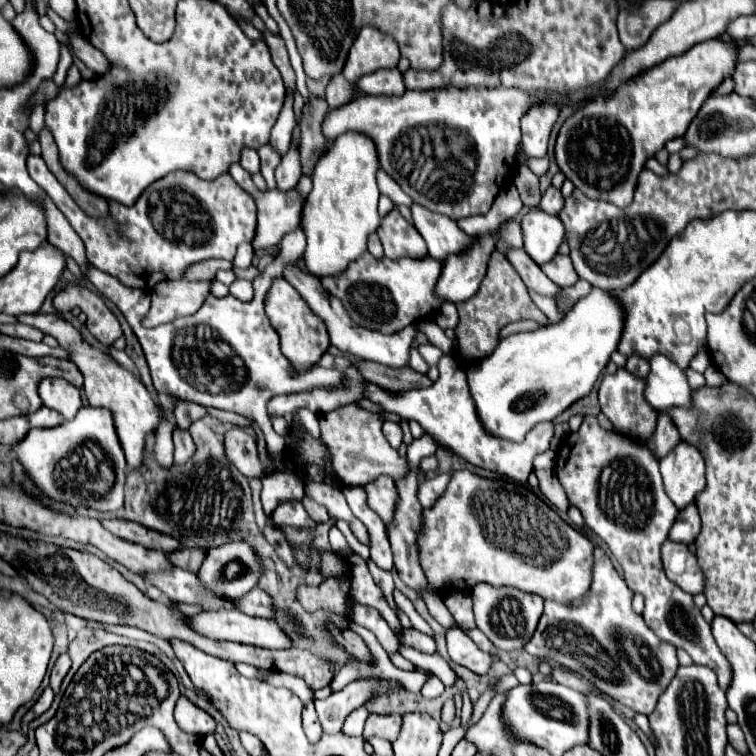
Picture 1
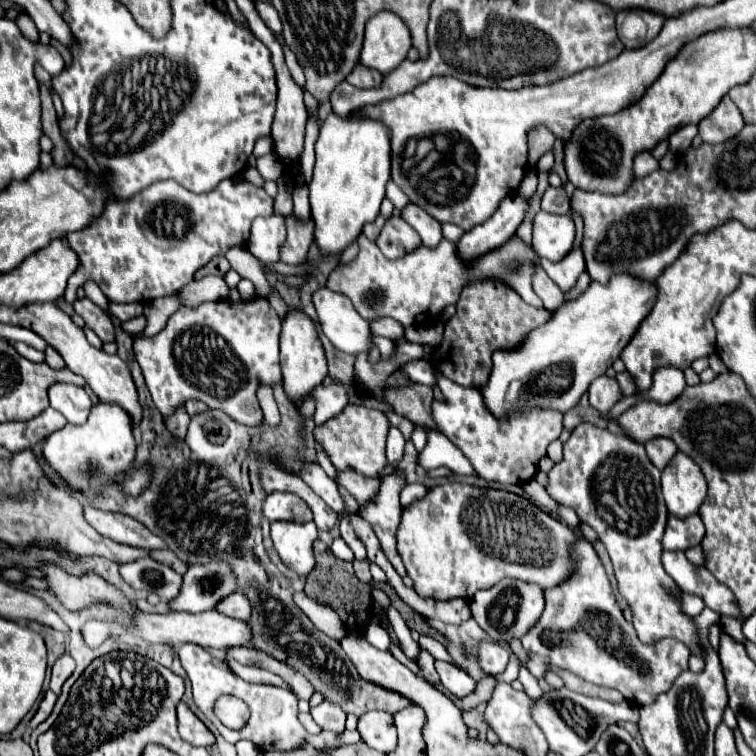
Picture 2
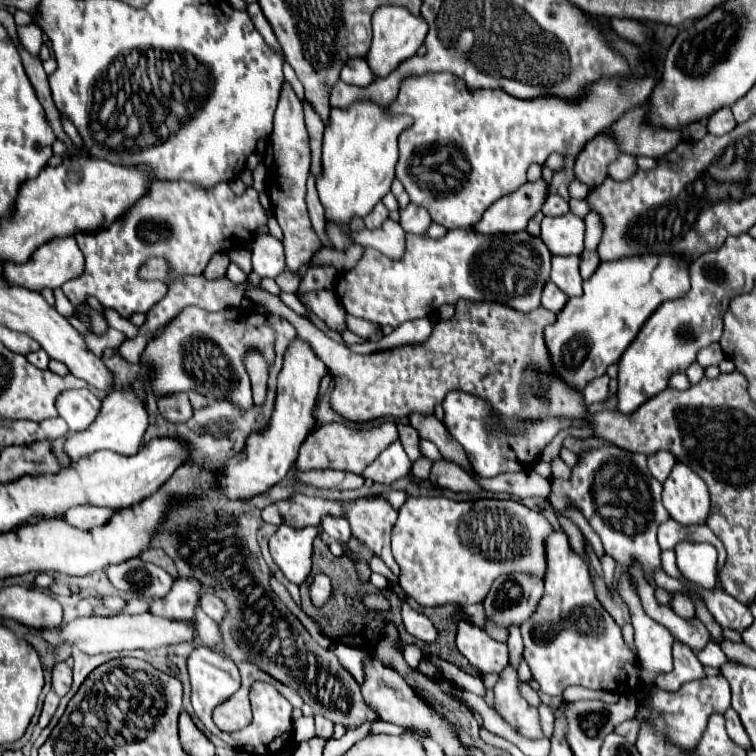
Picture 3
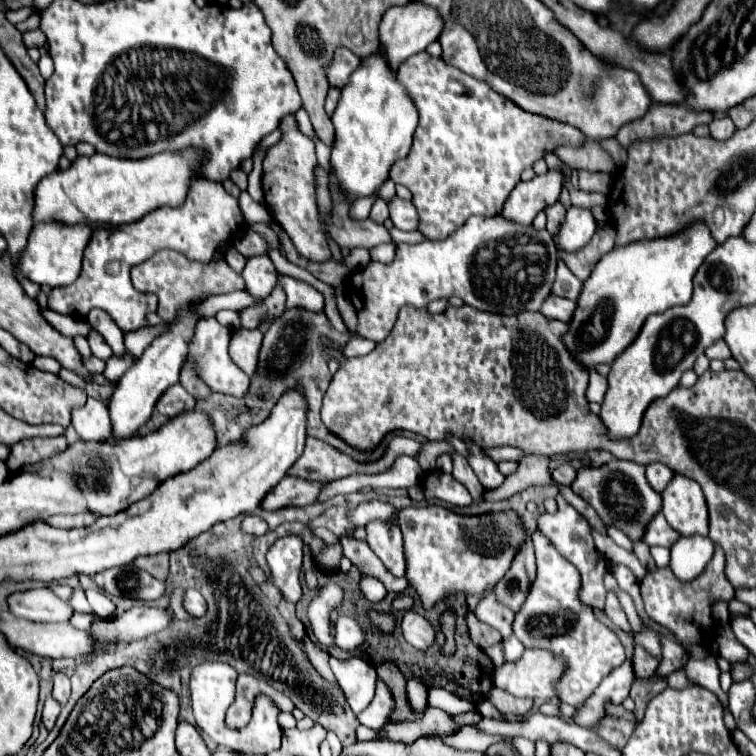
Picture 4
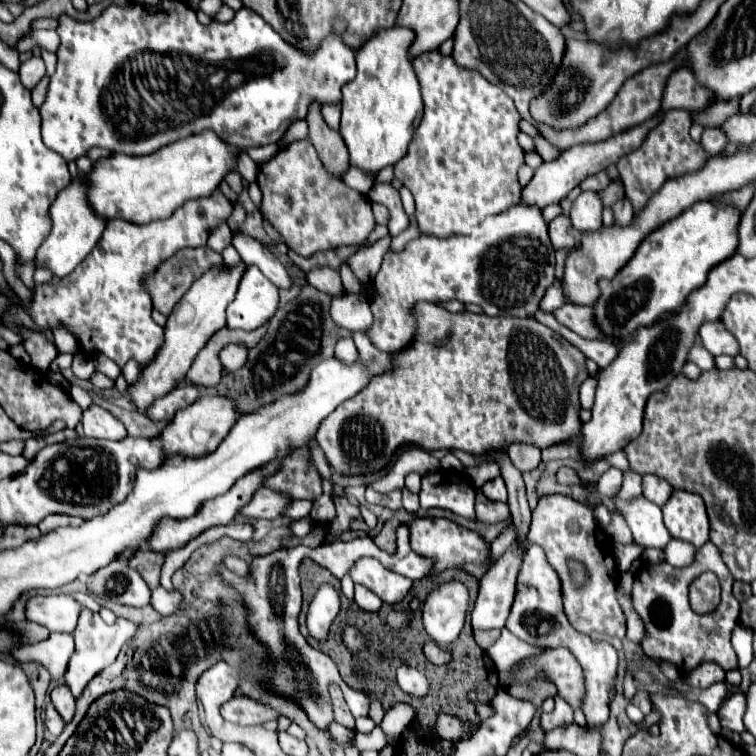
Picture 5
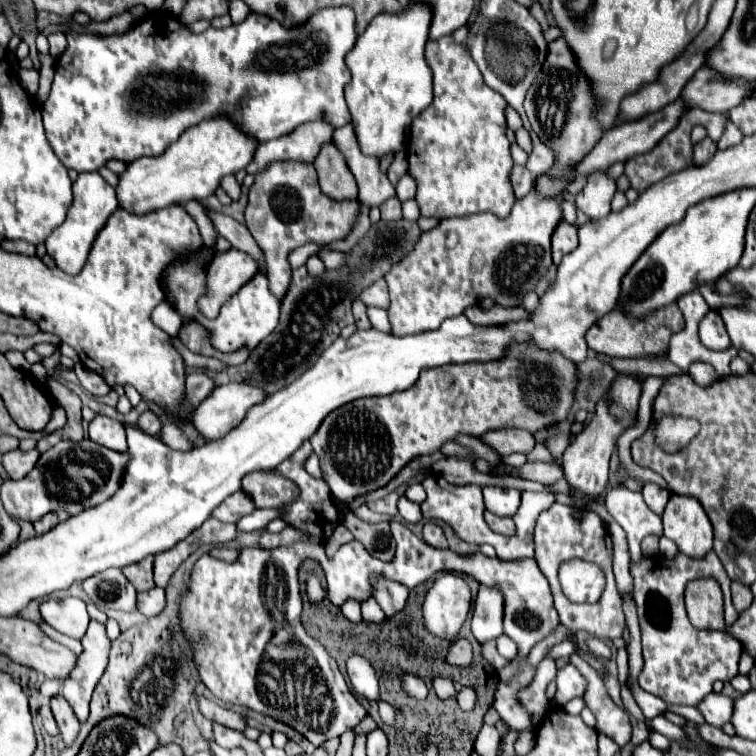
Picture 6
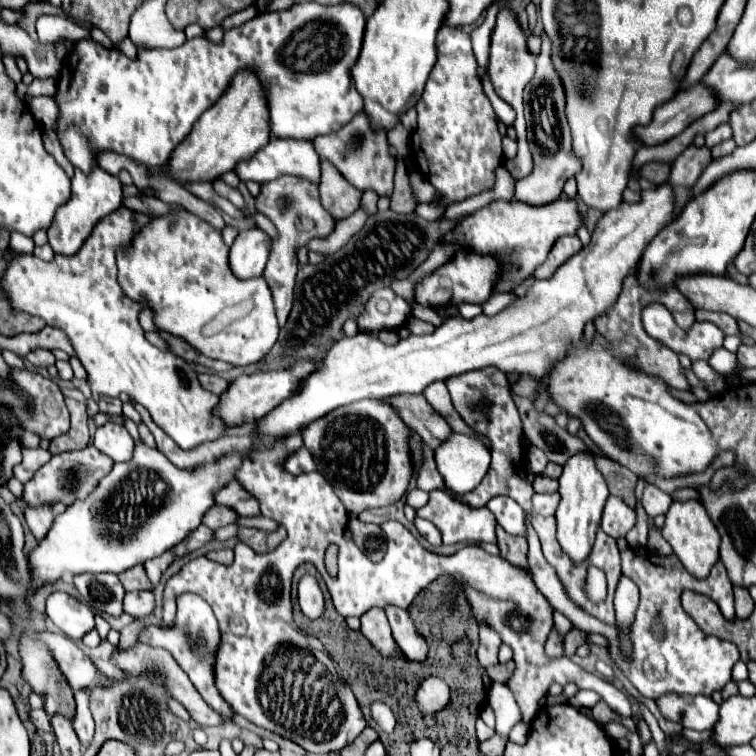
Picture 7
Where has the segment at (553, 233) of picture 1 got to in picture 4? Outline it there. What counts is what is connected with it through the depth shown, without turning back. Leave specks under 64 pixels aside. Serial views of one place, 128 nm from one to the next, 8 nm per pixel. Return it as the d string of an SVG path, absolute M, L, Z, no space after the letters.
M570 208L564 224L560 224L558 234L554 236L556 248L566 252L576 252L584 248L596 232L596 220L586 208Z

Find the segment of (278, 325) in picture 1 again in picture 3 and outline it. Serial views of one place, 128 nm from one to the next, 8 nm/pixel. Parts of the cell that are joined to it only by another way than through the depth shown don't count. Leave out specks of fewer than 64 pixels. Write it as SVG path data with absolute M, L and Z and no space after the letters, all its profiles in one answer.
M296 338L288 346L284 354L284 366L278 374L278 396L276 396L276 408L274 408L270 426L264 432L252 434L248 438L244 454L228 460L224 472L220 474L220 484L224 486L228 496L250 498L254 494L262 494L286 476L286 472L290 470L290 466L298 456L300 444L314 428L312 410L316 404L320 380L326 374L328 374L328 368L324 366L322 360L318 360L316 352L306 340Z

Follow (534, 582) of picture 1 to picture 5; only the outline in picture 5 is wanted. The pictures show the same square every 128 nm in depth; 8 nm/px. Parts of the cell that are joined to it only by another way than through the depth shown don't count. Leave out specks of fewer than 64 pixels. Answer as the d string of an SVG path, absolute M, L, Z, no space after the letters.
M414 518L410 524L410 546L416 554L424 556L424 558L430 558L434 560L432 564L432 570L428 572L430 578L438 576L440 572L448 570L448 568L454 568L454 570L462 570L464 564L476 564L480 568L484 566L492 566L492 554L490 554L490 546L486 544L486 540L474 532L474 530L468 530L464 526L458 526L456 522L448 520L448 518Z

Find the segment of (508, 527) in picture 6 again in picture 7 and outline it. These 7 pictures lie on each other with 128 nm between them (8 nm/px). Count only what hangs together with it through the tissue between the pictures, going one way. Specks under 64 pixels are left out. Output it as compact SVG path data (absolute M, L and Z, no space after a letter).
M500 524L496 526L496 536L498 536L500 554L506 560L512 560L512 564L520 564L522 568L528 568L528 564L526 564L526 552L528 552L526 538L524 536L512 536L512 534L504 532L504 528L500 528Z

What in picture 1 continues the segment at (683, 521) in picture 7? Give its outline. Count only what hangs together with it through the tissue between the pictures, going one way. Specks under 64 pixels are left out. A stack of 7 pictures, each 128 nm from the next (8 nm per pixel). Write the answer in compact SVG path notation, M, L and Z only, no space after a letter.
M680 440L676 448L660 460L660 472L670 500L680 510L694 502L696 494L702 492L706 484L704 458L698 448L684 440Z

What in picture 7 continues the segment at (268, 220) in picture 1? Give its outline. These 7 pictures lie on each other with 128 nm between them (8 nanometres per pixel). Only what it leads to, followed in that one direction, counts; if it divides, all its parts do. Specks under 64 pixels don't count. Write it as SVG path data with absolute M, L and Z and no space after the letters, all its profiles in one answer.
M186 210L170 212L168 216L152 218L152 224L136 236L130 248L118 252L118 282L132 300L140 300L142 296L148 300L148 306L156 312L156 324L162 330L186 338L208 358L218 358L234 366L248 366L272 348L280 326L268 284L262 278L238 280L232 276L228 266L229 250L221 233L208 228L200 218Z

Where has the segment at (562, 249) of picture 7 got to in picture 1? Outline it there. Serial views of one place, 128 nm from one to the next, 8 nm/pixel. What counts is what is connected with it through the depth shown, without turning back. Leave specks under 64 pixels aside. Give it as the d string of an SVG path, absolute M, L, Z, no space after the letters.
M550 186L550 188L542 194L540 208L542 208L544 212L548 212L548 214L558 214L562 206L564 206L564 198L562 198L560 190L554 188L554 186Z

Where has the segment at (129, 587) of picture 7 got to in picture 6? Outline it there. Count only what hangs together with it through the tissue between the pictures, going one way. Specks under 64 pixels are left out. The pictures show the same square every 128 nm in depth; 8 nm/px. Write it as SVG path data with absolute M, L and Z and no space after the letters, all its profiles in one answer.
M146 556L144 560L124 566L122 572L128 576L128 580L132 580L132 584L136 584L138 592L146 592L154 586L154 578L152 578L152 566L154 566L154 556Z

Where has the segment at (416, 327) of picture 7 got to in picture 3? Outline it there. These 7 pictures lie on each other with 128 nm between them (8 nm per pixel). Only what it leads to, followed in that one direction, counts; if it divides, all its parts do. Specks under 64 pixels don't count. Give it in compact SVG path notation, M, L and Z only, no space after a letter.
M450 230L444 238L432 240L424 236L406 236L406 254L400 260L390 260L374 248L364 248L358 264L344 272L336 282L336 294L344 304L346 312L372 320L380 326L398 328L406 320L428 318L430 312L436 312L442 304L456 304L460 298L466 300L492 300L508 304L520 312L530 312L540 306L540 292L550 278L550 252L540 238L530 236L528 232L514 234L494 234L482 236L474 230Z

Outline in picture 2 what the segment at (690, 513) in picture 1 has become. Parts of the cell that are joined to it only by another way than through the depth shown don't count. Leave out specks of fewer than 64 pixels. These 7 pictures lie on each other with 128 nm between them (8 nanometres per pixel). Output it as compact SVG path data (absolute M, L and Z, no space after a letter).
M692 514L688 518L668 516L662 546L664 550L686 550L698 546L702 536L704 536L704 524L698 514Z

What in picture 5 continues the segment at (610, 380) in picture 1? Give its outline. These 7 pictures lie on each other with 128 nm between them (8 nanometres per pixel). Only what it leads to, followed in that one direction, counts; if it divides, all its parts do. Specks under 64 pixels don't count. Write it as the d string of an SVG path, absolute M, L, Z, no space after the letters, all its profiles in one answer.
M588 377L580 386L579 398L582 409L591 409L594 404L597 388L597 378Z

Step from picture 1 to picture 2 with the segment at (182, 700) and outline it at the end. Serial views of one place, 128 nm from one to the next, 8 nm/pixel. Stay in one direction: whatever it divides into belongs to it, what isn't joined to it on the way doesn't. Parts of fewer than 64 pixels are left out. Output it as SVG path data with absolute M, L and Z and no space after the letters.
M184 702L178 704L178 732L182 740L190 742L192 746L210 748L216 742L214 734L206 728L206 724Z

